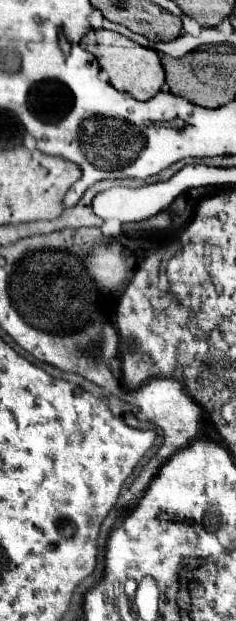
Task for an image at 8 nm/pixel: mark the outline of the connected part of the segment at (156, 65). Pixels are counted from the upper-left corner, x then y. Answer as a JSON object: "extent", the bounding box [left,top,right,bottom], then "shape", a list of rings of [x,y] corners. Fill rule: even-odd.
{"extent":[80,29,164,101],"shape":[[[90,29],[82,37],[80,47],[86,49],[88,53],[96,55],[100,67],[108,73],[108,79],[116,89],[128,91],[130,95],[134,95],[140,101],[148,101],[164,85],[164,69],[160,65],[158,53],[154,49],[146,49],[146,47],[130,41],[128,37],[124,37],[120,33],[114,33],[108,29]]]}

